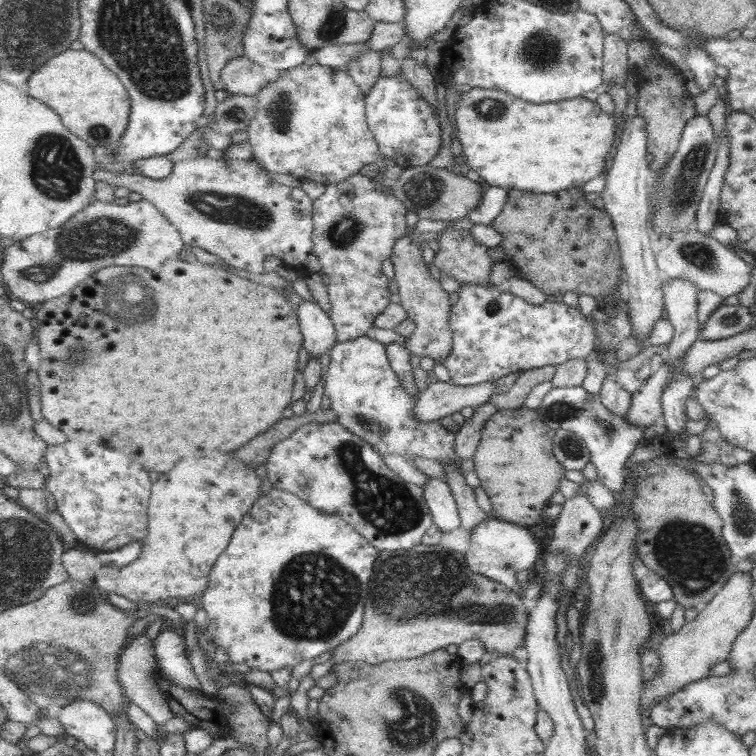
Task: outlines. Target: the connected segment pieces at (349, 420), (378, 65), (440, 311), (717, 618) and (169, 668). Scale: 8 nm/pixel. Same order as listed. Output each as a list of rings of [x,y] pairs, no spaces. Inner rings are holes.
[[[363,336],[354,340],[338,343],[331,352],[331,364],[325,377],[325,392],[332,400],[332,408],[338,414],[338,423],[346,426],[350,432],[364,437],[382,456],[401,454],[414,462],[418,457],[426,457],[444,464],[456,465],[463,472],[463,460],[456,452],[457,434],[446,429],[441,421],[424,423],[418,419],[415,408],[419,394],[410,394],[403,380],[391,364],[386,344]]]
[[[369,48],[359,58],[355,58],[348,68],[348,72],[355,78],[365,95],[368,95],[383,77],[382,55],[382,51]]]
[[[410,234],[396,243],[391,260],[395,265],[395,280],[399,284],[401,304],[408,311],[409,319],[418,323],[418,330],[407,339],[408,350],[417,357],[431,357],[436,361],[445,362],[452,356],[456,346],[452,329],[453,307],[450,294],[442,288],[440,280],[434,278],[434,274],[426,266],[424,252]]]
[[[742,570],[732,573],[724,586],[706,603],[694,620],[685,623],[678,631],[668,631],[658,638],[657,653],[661,666],[657,676],[652,680],[645,679],[649,685],[641,696],[644,708],[652,708],[658,702],[683,689],[686,684],[696,682],[711,674],[711,668],[719,662],[728,660],[732,644],[751,621],[755,611],[753,599],[753,578]]]
[[[172,630],[163,631],[156,642],[157,659],[173,681],[189,691],[202,691],[202,681],[196,674],[194,665],[188,656],[186,635]]]

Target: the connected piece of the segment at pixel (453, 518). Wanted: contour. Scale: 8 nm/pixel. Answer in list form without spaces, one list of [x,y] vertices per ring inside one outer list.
[[[431,477],[425,488],[425,496],[435,518],[435,524],[444,532],[454,532],[463,526],[459,504],[448,481]]]

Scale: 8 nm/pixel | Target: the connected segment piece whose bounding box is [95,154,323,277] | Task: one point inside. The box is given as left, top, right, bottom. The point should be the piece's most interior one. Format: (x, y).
(263, 218)

